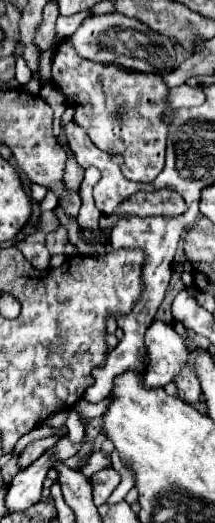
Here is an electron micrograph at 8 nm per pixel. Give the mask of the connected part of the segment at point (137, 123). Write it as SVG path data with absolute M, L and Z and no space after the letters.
M63 40L57 46L55 58L53 58L53 82L63 92L65 100L67 100L67 106L75 110L73 122L87 130L93 144L97 148L105 150L105 152L123 154L125 164L121 166L121 170L123 170L125 178L129 178L133 182L151 182L151 180L155 180L155 176L165 166L165 140L167 140L167 132L171 128L171 124L163 116L165 114L167 116L175 114L171 104L167 104L167 92L169 90L157 74L153 74L153 76L143 74L143 72L127 74L115 64L101 64L101 62L85 60L85 58L75 54L69 40Z

